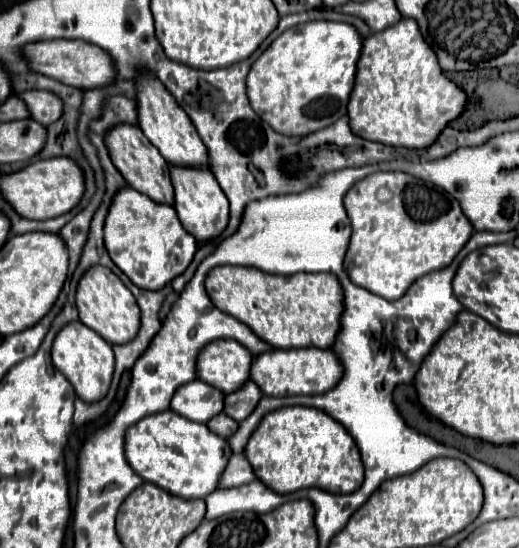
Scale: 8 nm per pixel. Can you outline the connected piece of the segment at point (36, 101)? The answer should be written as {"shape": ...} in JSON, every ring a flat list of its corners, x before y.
{"shape":[[28,90,28,92,22,92,18,96,24,98,28,110,32,110,32,118,36,122,42,122,44,126,54,124,64,114,64,102,54,92]]}

